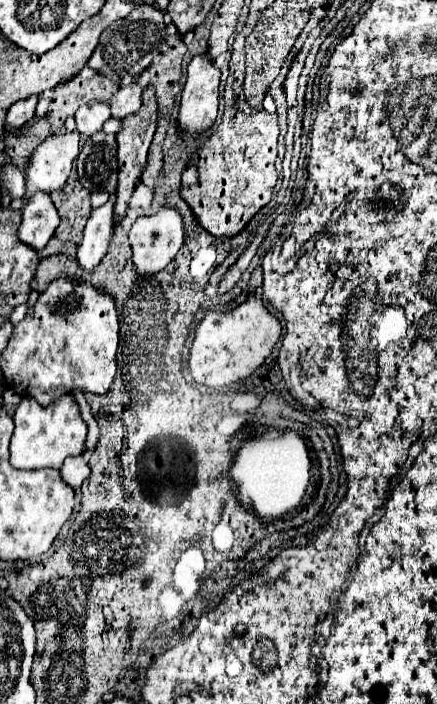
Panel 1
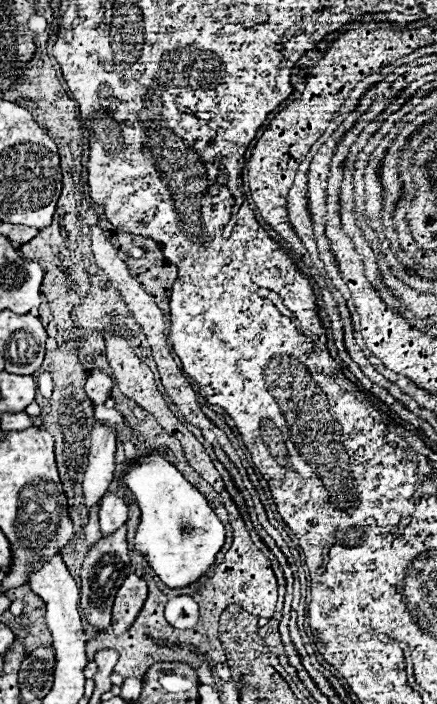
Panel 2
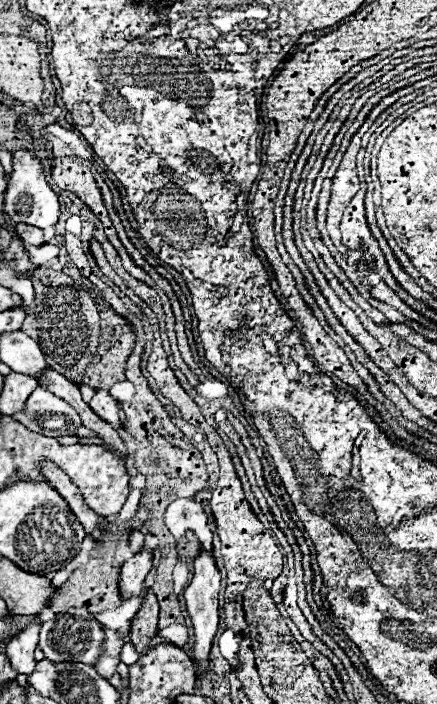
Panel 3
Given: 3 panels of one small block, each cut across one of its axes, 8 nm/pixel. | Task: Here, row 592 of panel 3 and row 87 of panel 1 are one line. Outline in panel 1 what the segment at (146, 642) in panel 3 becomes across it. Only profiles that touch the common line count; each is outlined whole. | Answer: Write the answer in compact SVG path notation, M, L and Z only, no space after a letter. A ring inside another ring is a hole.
M148 86L142 92L142 108L132 114L132 118L124 118L122 120L122 128L116 134L118 140L118 186L116 186L116 202L114 202L114 226L122 222L122 218L126 216L126 208L130 202L130 196L136 188L136 182L140 180L144 166L146 166L146 154L152 142L156 130L156 96L154 96L154 88Z

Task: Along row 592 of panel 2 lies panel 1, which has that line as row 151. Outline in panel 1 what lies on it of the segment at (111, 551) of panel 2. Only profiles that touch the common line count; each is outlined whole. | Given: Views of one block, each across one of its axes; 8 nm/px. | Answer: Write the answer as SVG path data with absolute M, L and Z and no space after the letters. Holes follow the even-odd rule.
M102 130L88 138L76 158L78 178L90 192L116 192L116 138Z

